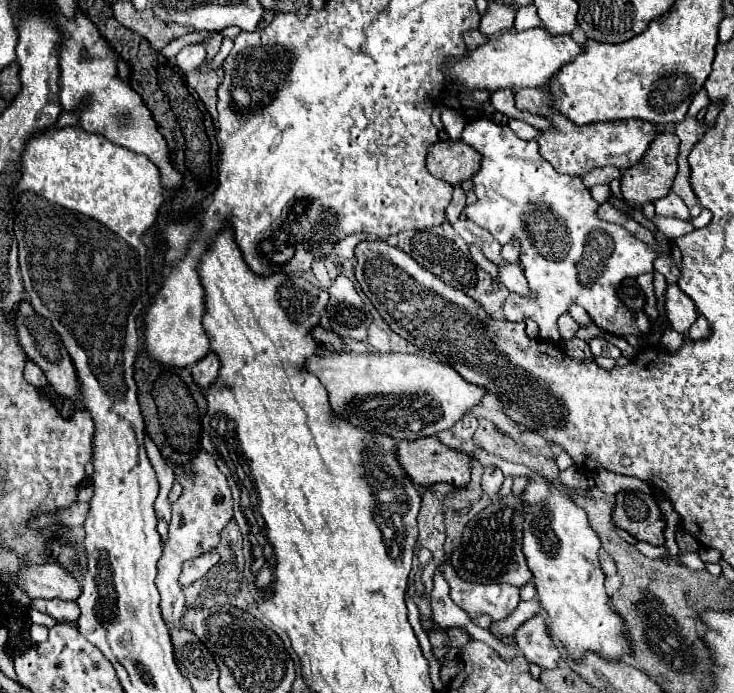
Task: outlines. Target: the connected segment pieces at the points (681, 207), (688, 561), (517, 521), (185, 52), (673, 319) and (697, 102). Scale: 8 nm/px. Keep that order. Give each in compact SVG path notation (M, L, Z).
M670 191L666 197L658 199L656 203L656 213L658 215L664 215L664 217L678 217L678 219L690 219L690 213L688 213L688 207L684 205L684 201L674 193Z
M680 553L680 563L690 567L690 569L696 569L696 571L704 569L704 563L700 561L698 553Z
M506 495L498 501L492 501L486 509L476 513L468 525L464 527L460 545L454 549L450 563L458 571L460 577L482 583L510 583L516 587L526 585L530 577L530 569L526 565L526 557L522 553L522 523L524 523L524 501L520 495Z
M204 43L186 45L186 47L180 49L180 53L176 55L178 67L180 67L182 71L200 69L200 65L204 63L204 59L206 59L206 45L204 45Z
M668 285L666 287L666 293L664 293L664 309L666 309L666 315L670 319L672 329L676 329L682 335L688 333L690 325L698 317L694 301L686 293L682 293L682 289L678 285Z
M702 89L702 91L694 97L694 101L692 101L690 109L688 109L688 115L690 115L690 117L696 117L696 113L698 113L702 107L708 107L708 105L710 105L708 93L706 93L706 89Z

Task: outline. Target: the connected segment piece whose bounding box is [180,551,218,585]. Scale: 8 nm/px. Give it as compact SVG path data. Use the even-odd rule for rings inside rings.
M210 551L210 553L204 553L202 557L196 557L196 559L190 559L186 561L184 569L182 569L182 575L180 575L180 583L182 585L190 585L194 581L198 581L200 577L204 577L212 565L218 563L218 553L216 551Z

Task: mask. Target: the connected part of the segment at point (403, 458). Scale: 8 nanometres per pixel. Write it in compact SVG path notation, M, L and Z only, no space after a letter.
M436 437L398 443L398 459L400 459L402 467L406 469L406 473L410 475L410 479L414 481L416 487L420 487L420 485L430 487L430 485L440 483L440 481L450 483L454 487L464 487L468 483L468 477L470 477L472 455L466 451L450 449L444 443L440 443Z

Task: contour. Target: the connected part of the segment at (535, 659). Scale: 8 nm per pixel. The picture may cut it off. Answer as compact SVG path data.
M534 615L526 623L522 623L520 629L514 633L514 639L530 663L536 663L542 669L556 667L560 659L560 649L548 635L546 619L542 615Z

